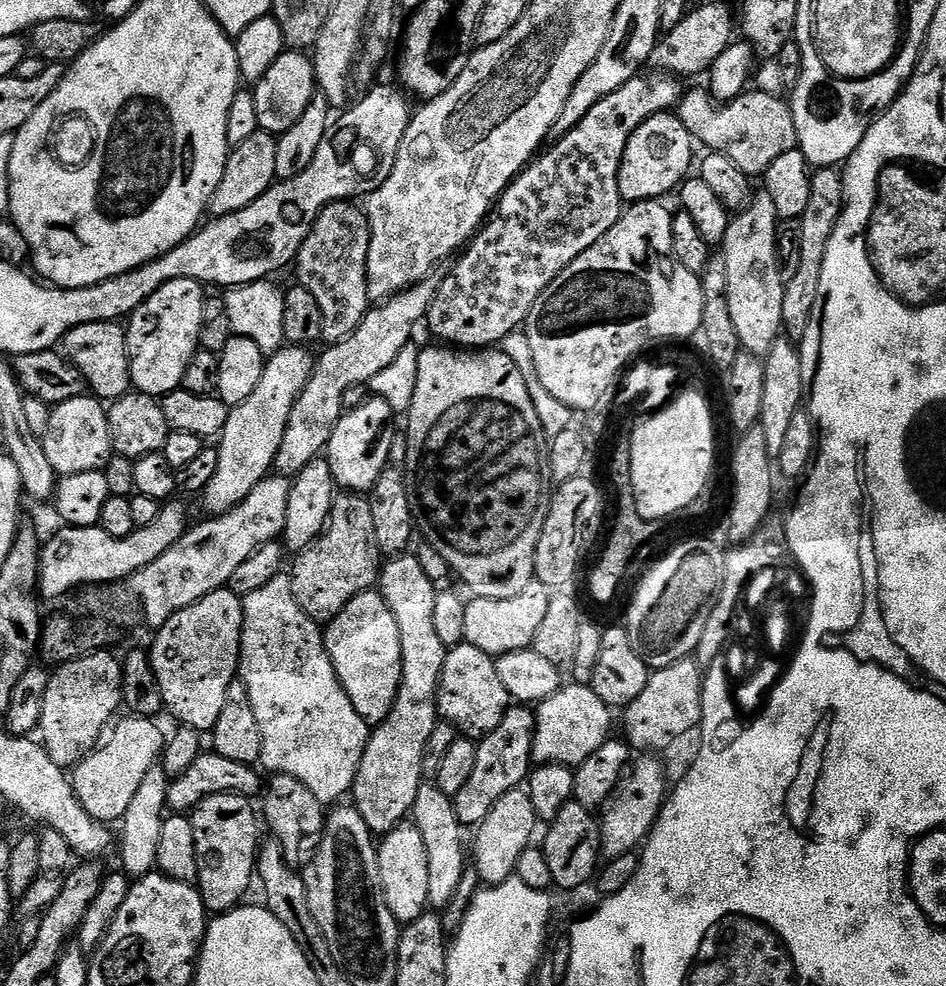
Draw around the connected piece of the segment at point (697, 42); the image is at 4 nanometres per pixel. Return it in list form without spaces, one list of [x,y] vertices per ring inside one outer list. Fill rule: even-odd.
[[[704,4],[701,8],[693,7],[685,12],[682,22],[674,26],[674,30],[664,32],[652,55],[650,64],[653,69],[666,72],[670,76],[685,78],[684,76],[703,77],[714,66],[714,61],[734,42],[734,35],[738,28],[734,19],[734,12],[724,4]]]

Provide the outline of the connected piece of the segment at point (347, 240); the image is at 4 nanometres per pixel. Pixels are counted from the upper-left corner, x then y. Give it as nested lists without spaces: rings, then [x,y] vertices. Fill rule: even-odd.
[[[339,200],[327,204],[318,214],[306,242],[302,242],[296,255],[294,269],[298,284],[314,294],[321,310],[321,334],[328,344],[338,344],[350,338],[367,314],[368,255],[370,254],[370,230],[368,214],[359,203]]]

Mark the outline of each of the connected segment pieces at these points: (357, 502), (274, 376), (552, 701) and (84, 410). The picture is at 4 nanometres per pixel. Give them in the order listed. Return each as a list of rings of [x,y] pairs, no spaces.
[[[347,490],[337,494],[334,506],[330,510],[328,527],[305,552],[299,553],[293,560],[296,561],[293,564],[291,561],[290,575],[294,586],[294,598],[298,598],[298,606],[302,606],[305,614],[321,626],[327,625],[328,621],[342,614],[342,610],[346,610],[346,606],[354,598],[358,598],[358,594],[373,591],[380,578],[382,553],[378,546],[378,538],[374,538],[374,510],[370,510],[369,497]]]
[[[285,346],[271,353],[253,394],[229,411],[226,426],[218,437],[218,474],[214,474],[210,486],[206,486],[202,493],[204,508],[208,511],[205,513],[209,517],[236,508],[248,497],[250,490],[254,490],[258,482],[267,480],[273,471],[294,402],[312,376],[314,356],[308,352],[307,347]]]
[[[575,682],[565,683],[550,698],[541,700],[535,705],[536,729],[534,730],[534,746],[532,759],[537,765],[567,764],[579,766],[594,754],[609,739],[608,727],[612,724],[613,713],[594,694],[587,684]]]
[[[88,394],[55,405],[50,414],[50,426],[42,439],[46,458],[50,458],[50,466],[54,466],[61,477],[99,472],[112,461],[114,455],[108,408]]]

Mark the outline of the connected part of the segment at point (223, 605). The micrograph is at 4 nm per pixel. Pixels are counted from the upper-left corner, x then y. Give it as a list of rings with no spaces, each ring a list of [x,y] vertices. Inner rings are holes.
[[[225,586],[206,594],[206,598],[194,602],[194,606],[178,610],[174,618],[167,620],[155,633],[156,641],[150,647],[152,668],[156,671],[165,709],[169,713],[172,711],[183,727],[208,734],[218,722],[218,714],[222,714],[222,706],[226,706],[226,690],[238,676],[240,635],[243,629],[244,601]]]

